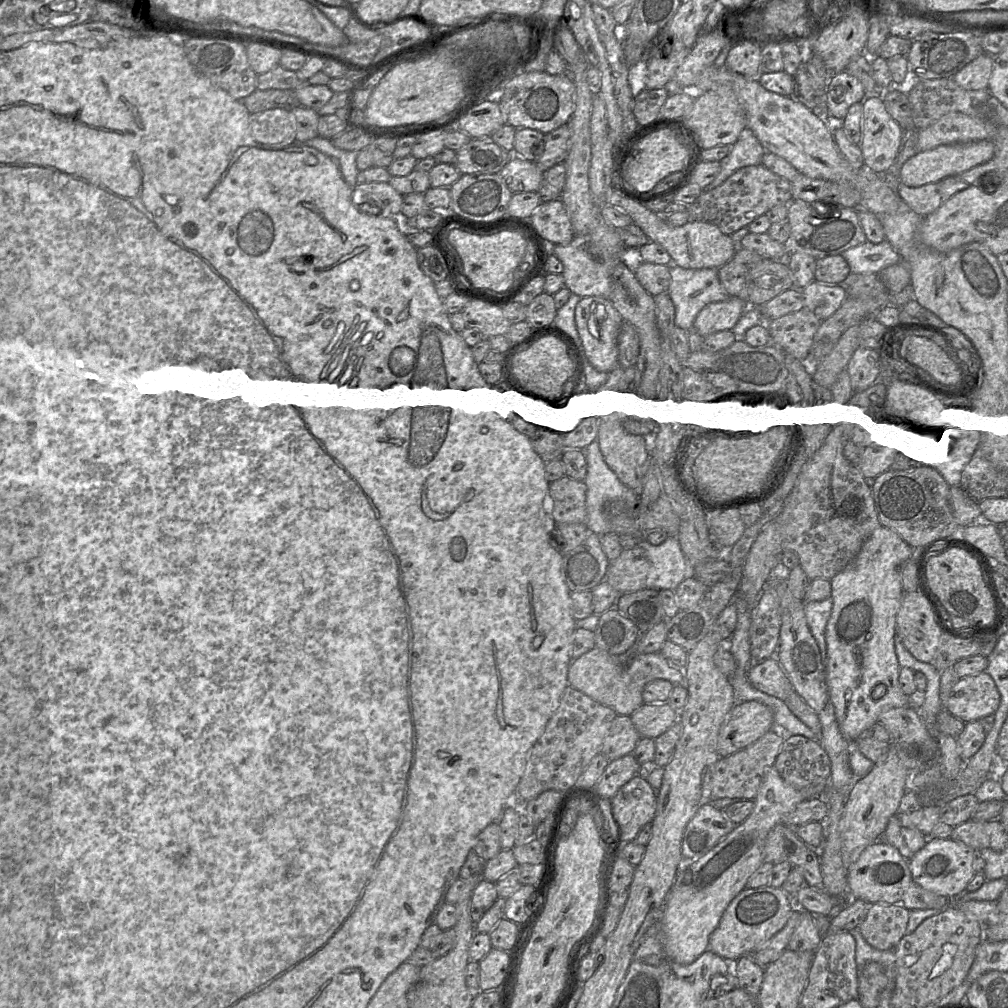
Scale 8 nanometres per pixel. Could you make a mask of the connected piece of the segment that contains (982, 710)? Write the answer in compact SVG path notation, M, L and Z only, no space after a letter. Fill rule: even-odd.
M983 671L960 678L952 687L946 709L964 723L996 713L1001 695L993 678Z

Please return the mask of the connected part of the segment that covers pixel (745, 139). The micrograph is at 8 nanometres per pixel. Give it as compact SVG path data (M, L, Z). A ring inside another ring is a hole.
M748 127L744 128L734 144L730 153L720 160L720 171L715 179L703 190L711 190L721 185L736 170L762 164L765 153L764 147Z

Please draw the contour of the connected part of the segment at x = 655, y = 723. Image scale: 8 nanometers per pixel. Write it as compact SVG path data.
M643 703L630 718L641 738L655 739L679 720L679 712L668 703Z

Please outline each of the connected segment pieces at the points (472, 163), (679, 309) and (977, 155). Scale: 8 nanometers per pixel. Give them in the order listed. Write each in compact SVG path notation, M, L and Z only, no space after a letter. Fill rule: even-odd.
M490 136L474 138L456 151L454 166L461 174L496 174L512 155L492 141Z
M673 263L668 290L675 306L675 325L690 331L700 311L708 304L730 298L720 283L718 269L685 269Z
M991 140L968 143L939 145L933 149L917 152L910 157L900 170L900 182L909 187L919 187L938 182L946 177L961 173L989 161L994 155L995 146Z

